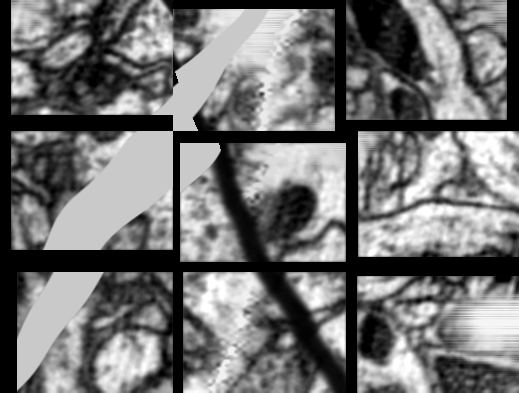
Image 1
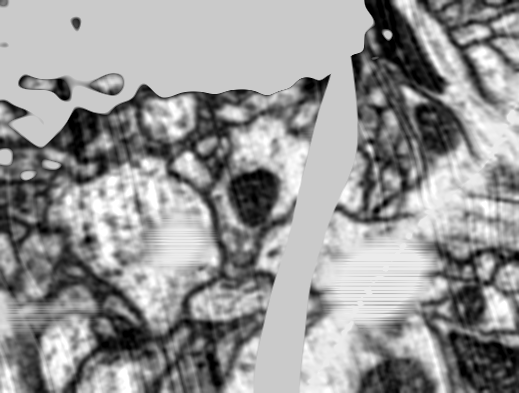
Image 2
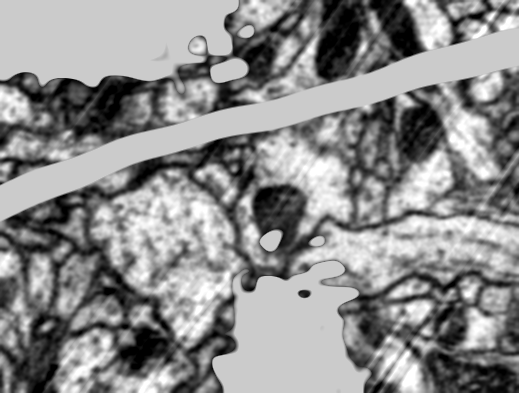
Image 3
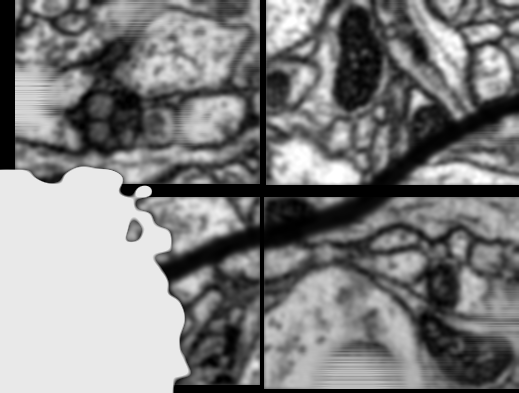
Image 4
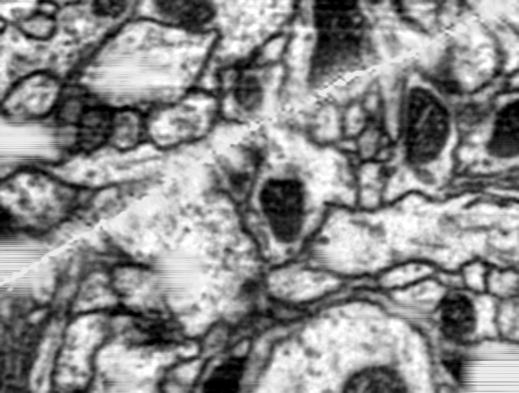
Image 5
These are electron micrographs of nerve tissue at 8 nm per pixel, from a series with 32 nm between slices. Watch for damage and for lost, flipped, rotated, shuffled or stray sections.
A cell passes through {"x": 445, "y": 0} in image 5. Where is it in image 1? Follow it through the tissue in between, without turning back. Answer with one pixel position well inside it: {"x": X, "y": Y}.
{"x": 450, "y": 3}

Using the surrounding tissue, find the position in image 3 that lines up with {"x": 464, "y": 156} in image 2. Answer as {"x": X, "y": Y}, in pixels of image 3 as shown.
{"x": 438, "y": 155}

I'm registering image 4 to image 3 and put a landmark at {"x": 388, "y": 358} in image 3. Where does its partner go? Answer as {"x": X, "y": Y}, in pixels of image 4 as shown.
{"x": 378, "y": 313}

